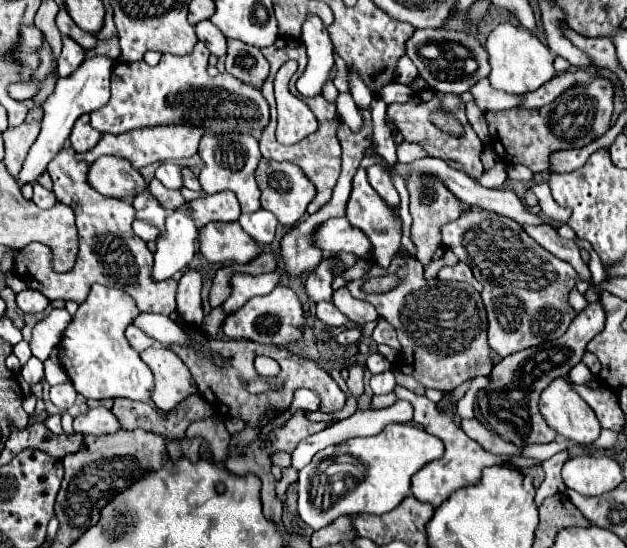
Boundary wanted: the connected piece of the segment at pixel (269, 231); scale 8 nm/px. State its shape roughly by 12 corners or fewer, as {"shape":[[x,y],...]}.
{"shape":[[261,209],[239,223],[259,245],[275,237],[277,219]]}

